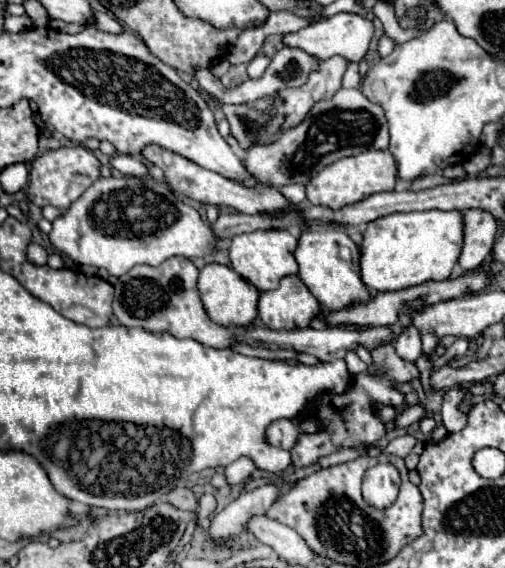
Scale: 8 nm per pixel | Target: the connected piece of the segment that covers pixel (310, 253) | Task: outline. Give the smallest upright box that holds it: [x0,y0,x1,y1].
[295,226,371,312]

